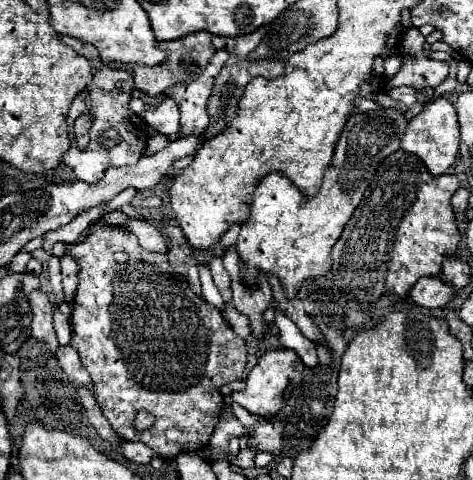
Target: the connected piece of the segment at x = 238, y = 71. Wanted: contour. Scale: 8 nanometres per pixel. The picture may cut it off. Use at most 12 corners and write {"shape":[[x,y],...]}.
{"shape":[[229,56],[207,102],[227,130],[245,86],[283,74],[283,62]]}

